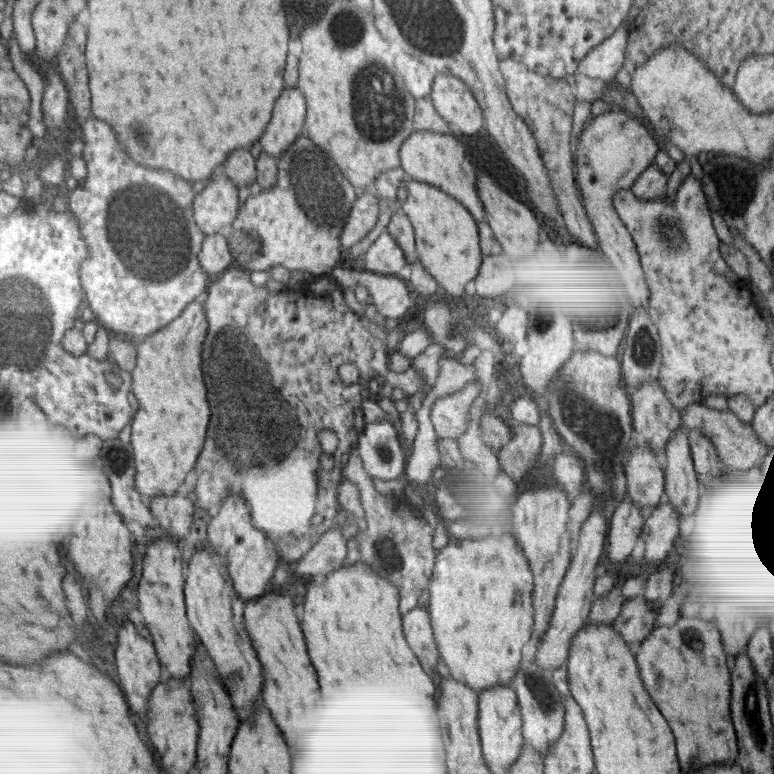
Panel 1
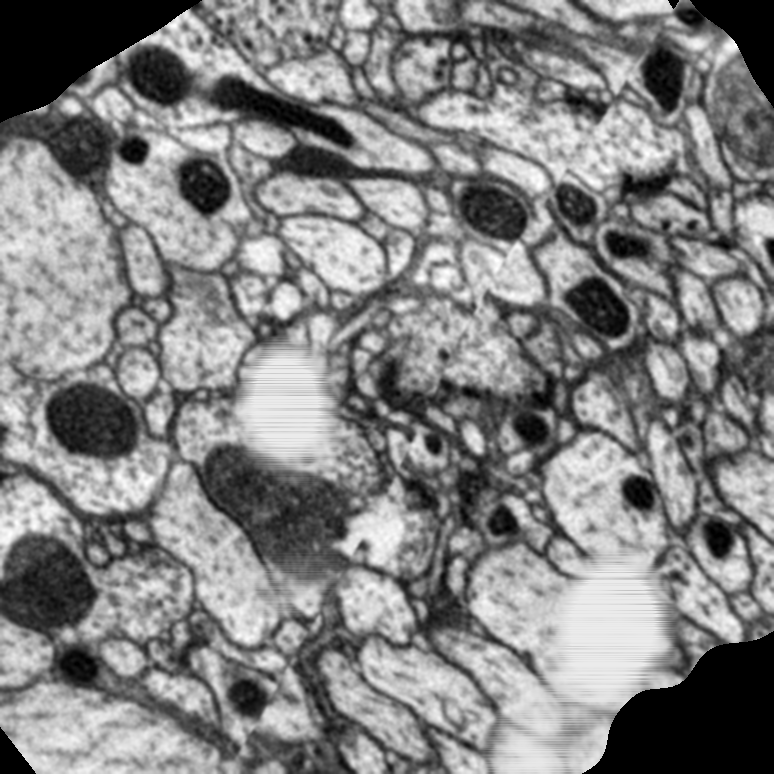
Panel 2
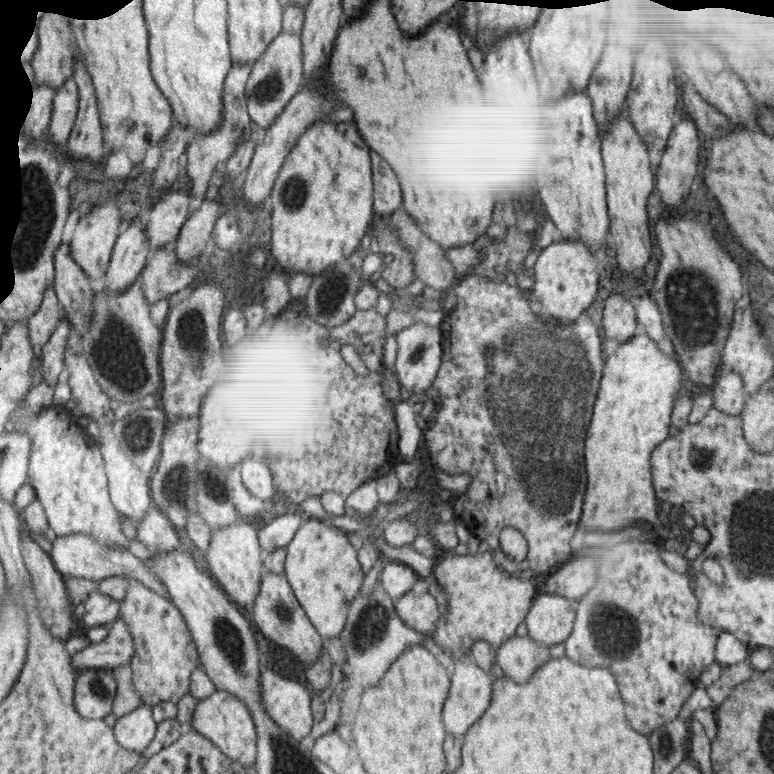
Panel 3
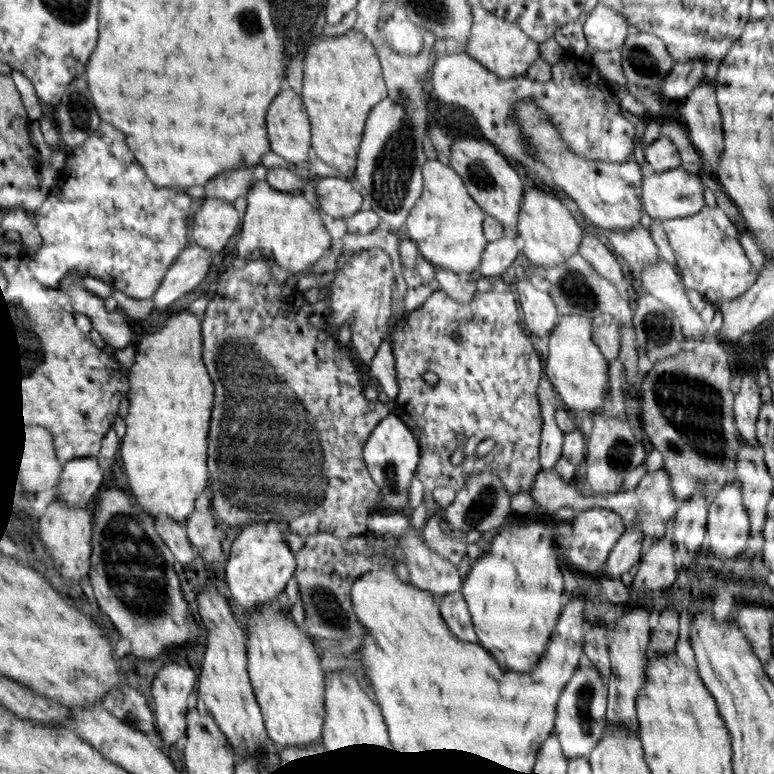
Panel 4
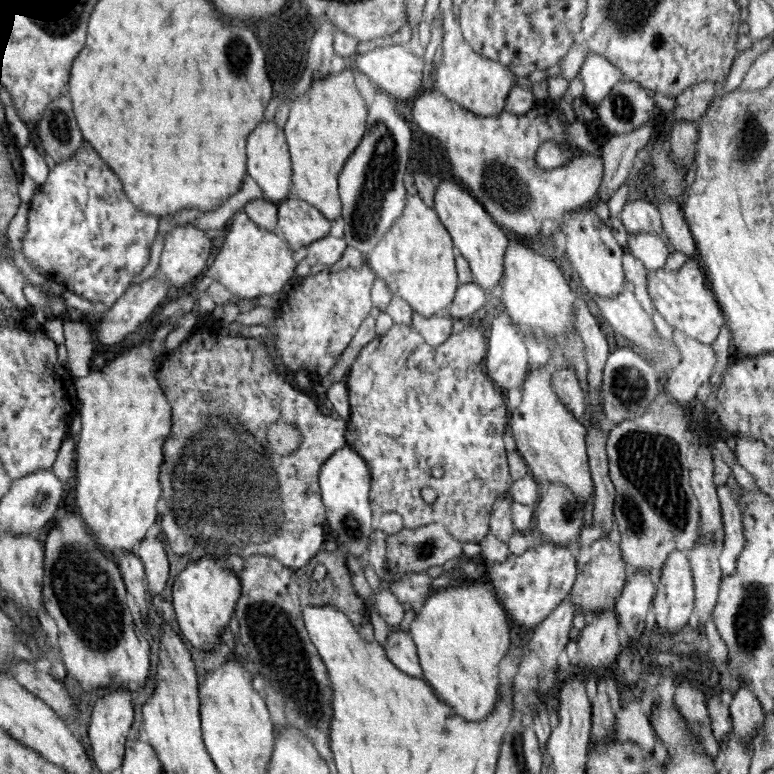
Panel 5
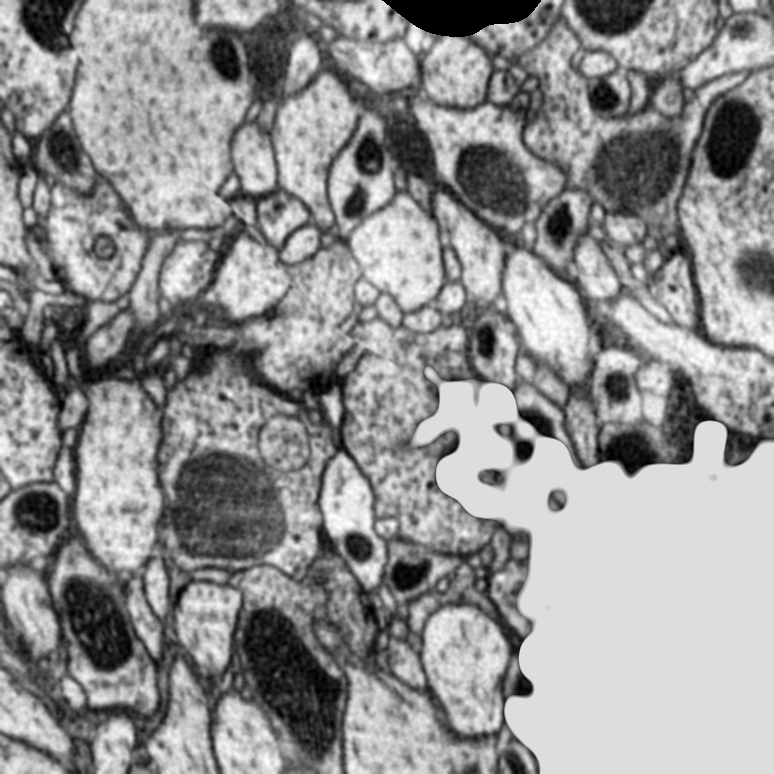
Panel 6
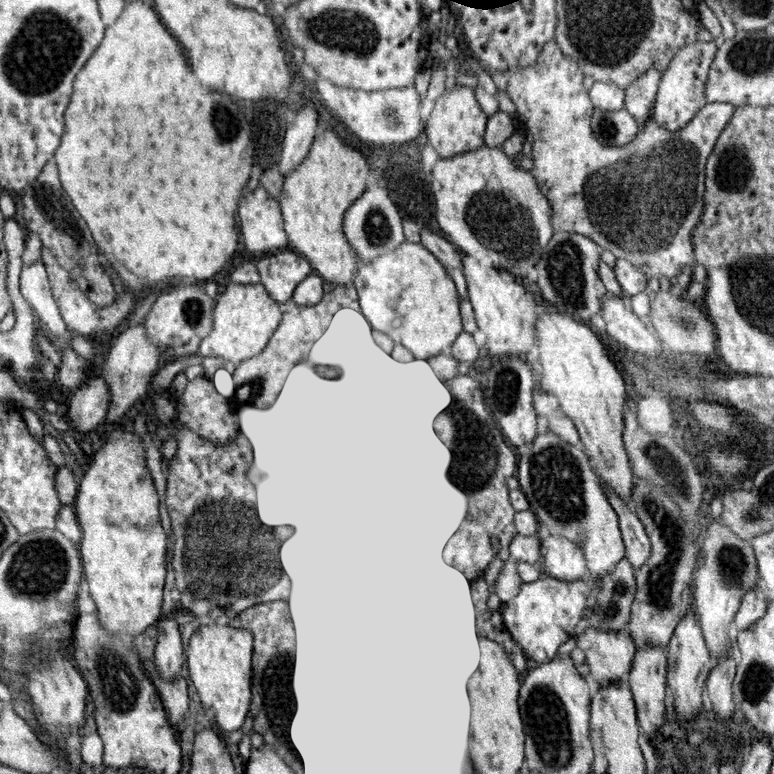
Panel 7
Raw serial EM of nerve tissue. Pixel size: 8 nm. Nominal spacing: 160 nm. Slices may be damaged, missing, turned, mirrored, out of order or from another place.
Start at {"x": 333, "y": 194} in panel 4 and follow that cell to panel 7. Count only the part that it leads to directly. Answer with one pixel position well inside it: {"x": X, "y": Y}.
{"x": 281, "y": 274}

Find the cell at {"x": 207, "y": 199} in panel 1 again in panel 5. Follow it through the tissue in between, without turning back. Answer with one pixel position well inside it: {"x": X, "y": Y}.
{"x": 187, "y": 248}

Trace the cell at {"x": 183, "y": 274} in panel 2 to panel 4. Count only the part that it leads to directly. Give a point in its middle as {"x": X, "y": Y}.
{"x": 284, "y": 225}

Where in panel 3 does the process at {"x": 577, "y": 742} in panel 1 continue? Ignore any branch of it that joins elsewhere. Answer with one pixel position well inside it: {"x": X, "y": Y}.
{"x": 254, "y": 19}

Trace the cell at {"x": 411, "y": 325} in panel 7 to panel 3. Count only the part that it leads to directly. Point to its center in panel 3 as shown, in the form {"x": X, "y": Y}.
{"x": 322, "y": 569}

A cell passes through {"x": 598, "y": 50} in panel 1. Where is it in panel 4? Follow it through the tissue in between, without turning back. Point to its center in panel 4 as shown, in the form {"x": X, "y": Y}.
{"x": 606, "y": 31}

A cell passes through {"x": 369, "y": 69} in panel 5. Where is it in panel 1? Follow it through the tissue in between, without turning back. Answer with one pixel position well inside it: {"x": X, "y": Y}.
{"x": 419, "y": 79}

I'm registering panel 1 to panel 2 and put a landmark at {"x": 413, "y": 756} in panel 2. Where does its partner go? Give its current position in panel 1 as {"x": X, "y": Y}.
{"x": 172, "y": 699}

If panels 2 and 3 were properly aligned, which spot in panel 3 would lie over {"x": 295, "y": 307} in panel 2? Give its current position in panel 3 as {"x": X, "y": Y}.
{"x": 382, "y": 568}

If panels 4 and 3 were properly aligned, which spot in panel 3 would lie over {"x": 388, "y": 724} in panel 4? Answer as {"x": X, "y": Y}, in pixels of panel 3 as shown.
{"x": 478, "y": 87}

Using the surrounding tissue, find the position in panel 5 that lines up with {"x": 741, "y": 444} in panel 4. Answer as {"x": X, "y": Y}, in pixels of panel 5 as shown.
{"x": 703, "y": 498}

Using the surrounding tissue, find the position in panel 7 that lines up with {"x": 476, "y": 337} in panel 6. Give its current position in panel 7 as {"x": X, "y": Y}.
{"x": 497, "y": 379}

